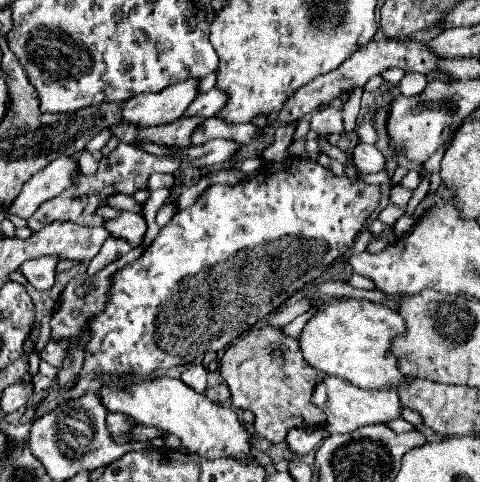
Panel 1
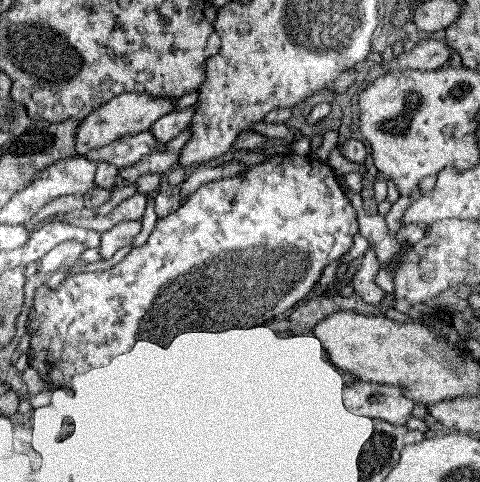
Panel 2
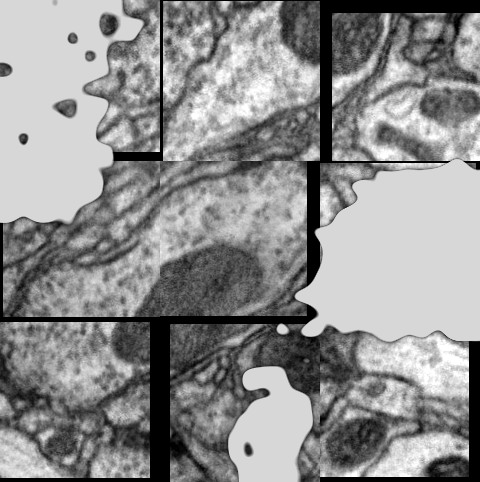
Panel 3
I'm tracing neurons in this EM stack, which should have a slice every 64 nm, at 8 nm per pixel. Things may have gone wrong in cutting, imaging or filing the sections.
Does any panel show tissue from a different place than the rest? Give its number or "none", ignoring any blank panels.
none

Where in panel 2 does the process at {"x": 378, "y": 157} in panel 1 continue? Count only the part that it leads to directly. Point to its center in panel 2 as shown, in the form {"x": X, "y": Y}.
{"x": 355, "y": 150}

